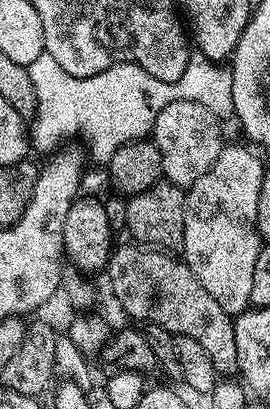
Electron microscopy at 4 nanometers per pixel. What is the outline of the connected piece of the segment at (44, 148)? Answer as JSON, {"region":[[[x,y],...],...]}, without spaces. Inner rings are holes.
{"region":[[[44,53],[27,67],[29,81],[33,81],[33,93],[37,93],[37,109],[34,119],[29,123],[29,143],[40,151],[43,157],[59,150],[68,141],[78,140],[86,154],[95,163],[110,164],[111,155],[121,149],[115,143],[115,123],[111,123],[111,68],[93,77],[73,77]],[[79,135],[79,139],[77,138]]]}

